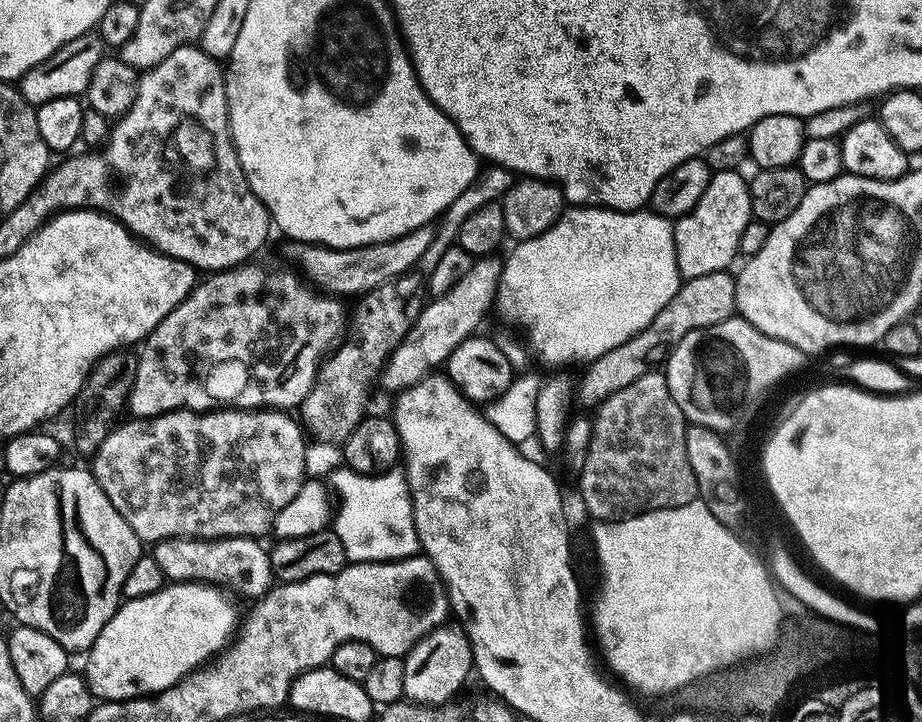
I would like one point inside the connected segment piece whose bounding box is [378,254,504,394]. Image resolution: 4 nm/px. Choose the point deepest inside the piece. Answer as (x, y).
(446, 320)

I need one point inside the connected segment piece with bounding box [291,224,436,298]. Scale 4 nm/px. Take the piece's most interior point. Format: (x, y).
(345, 272)

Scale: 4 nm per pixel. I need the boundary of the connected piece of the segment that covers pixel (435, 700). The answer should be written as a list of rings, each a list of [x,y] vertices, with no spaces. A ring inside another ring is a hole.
[[[441,626],[423,636],[403,657],[406,670],[404,700],[417,706],[444,706],[474,672],[472,647],[459,626]]]

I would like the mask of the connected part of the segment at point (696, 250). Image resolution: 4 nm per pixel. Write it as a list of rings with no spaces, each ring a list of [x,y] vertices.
[[[739,171],[713,172],[710,178],[710,186],[698,198],[698,206],[690,210],[684,216],[679,217],[674,224],[674,246],[676,247],[676,261],[678,270],[684,280],[690,278],[702,278],[702,274],[714,274],[731,269],[732,259],[737,259],[742,242],[742,230],[754,219],[750,206],[749,181],[740,177]]]

